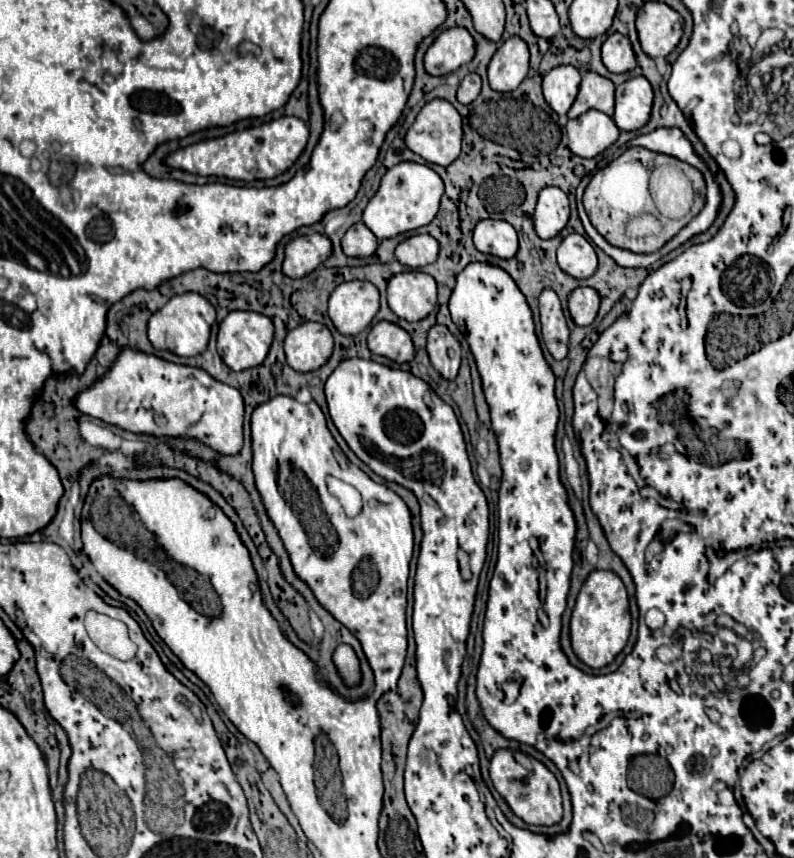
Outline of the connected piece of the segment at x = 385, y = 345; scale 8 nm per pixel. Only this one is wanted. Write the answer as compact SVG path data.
M378 321L370 329L368 349L396 363L406 363L414 359L414 345L412 345L410 335L402 327L390 321Z

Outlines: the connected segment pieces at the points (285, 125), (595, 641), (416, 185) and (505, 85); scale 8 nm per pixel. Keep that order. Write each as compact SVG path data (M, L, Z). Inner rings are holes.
M280 117L260 127L250 127L242 131L232 131L224 137L206 139L178 151L172 151L164 157L164 165L172 169L182 169L196 175L216 175L228 177L234 181L254 181L254 179L270 179L278 173L286 171L302 153L308 141L308 127L298 117Z
M592 571L584 581L572 621L570 621L570 639L574 653L594 669L600 669L614 661L614 657L624 649L630 635L630 611L626 587L614 571Z
M402 161L402 163L394 165L392 169L388 169L386 175L382 177L378 191L368 201L368 205L362 213L362 221L376 235L378 241L390 239L400 233L428 225L434 219L434 215L438 213L442 195L444 195L444 183L428 165Z
M510 37L488 63L488 83L498 93L514 91L528 73L528 47L520 37Z

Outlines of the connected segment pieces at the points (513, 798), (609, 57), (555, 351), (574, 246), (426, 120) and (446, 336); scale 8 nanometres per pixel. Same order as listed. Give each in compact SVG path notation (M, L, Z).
M498 749L490 761L490 779L496 791L506 799L510 809L528 825L554 825L562 819L562 797L558 779L540 761L534 761L532 771L528 771L514 759L510 749Z
M612 33L602 45L602 61L612 73L626 73L636 67L636 55L630 39L620 33Z
M544 289L540 295L540 323L544 343L554 359L564 359L568 353L568 327L562 313L562 305L552 289Z
M570 233L558 247L558 265L564 273L576 279L586 279L596 271L596 251L582 235Z
M432 99L428 101L422 111L418 113L416 121L410 125L404 143L410 151L414 151L416 155L420 155L422 159L426 159L428 163L436 163L436 165L450 165L458 153L460 153L460 143L462 143L462 119L458 115L458 111L444 99Z
M434 325L428 331L428 355L434 365L434 369L444 379L454 379L460 367L460 343L458 339L448 331L446 325Z

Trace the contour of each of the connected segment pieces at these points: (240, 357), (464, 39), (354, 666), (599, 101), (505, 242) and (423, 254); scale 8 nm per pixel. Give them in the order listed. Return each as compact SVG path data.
M232 311L220 323L216 347L218 347L222 361L232 371L242 371L242 369L248 369L248 367L256 367L266 359L272 337L274 337L274 325L266 315L260 315L260 313L254 313L254 311Z
M464 27L446 29L436 37L424 55L424 69L430 75L448 75L474 57L474 39Z
M340 645L334 653L334 663L344 677L348 685L356 685L360 681L360 665L356 659L356 653L352 651L350 645Z
M584 73L578 97L568 111L568 119L576 119L588 109L598 109L606 115L614 113L614 83L598 73Z
M484 219L474 229L474 245L480 253L490 253L502 259L510 259L518 251L518 237L510 223Z
M414 235L398 243L396 247L396 259L410 269L420 269L436 261L436 257L438 257L438 241L432 235Z

